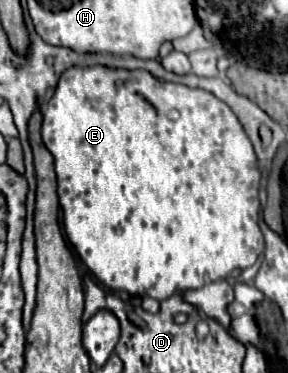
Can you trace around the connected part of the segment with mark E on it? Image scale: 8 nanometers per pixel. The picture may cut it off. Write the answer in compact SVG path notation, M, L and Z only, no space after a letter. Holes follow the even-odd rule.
M105 65L93 67L69 67L61 73L55 95L47 103L47 113L43 115L43 143L55 157L55 173L59 181L59 201L63 209L63 225L67 239L89 267L96 279L111 291L127 291L149 295L153 299L167 299L175 291L197 289L207 281L219 281L229 277L233 269L251 267L257 257L263 253L263 235L257 225L259 221L259 179L261 173L257 169L257 157L253 145L239 123L237 115L215 95L203 89L191 89L181 83L169 83L155 79L149 71L127 71L127 69L111 69ZM135 77L135 81L127 81L123 87L115 87L115 79Z

